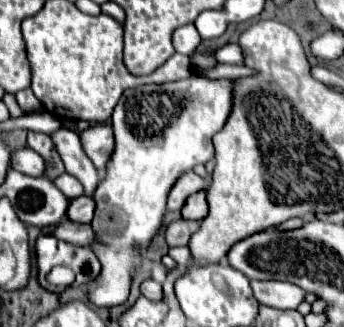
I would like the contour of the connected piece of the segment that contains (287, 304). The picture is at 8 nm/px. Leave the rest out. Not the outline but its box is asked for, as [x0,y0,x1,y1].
[250,280,306,310]

